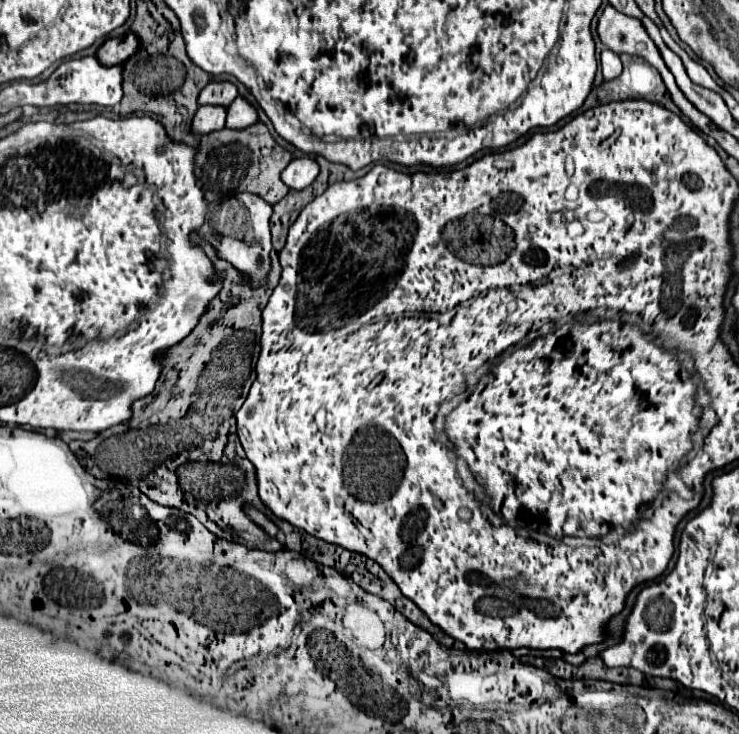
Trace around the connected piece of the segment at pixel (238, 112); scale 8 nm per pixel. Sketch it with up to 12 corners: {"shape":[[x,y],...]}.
{"shape":[[243,96],[227,106],[227,128],[257,122],[257,110]]}

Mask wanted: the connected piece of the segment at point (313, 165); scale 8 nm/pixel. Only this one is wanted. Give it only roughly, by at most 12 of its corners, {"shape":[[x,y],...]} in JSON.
{"shape":[[295,158],[281,172],[283,182],[301,190],[319,174],[313,158]]}

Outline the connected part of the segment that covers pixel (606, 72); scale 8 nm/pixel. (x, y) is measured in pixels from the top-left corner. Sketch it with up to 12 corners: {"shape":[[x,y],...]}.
{"shape":[[601,52],[601,72],[605,80],[617,78],[617,54]]}

